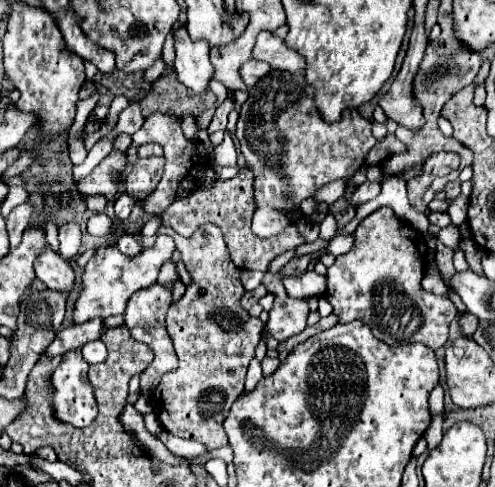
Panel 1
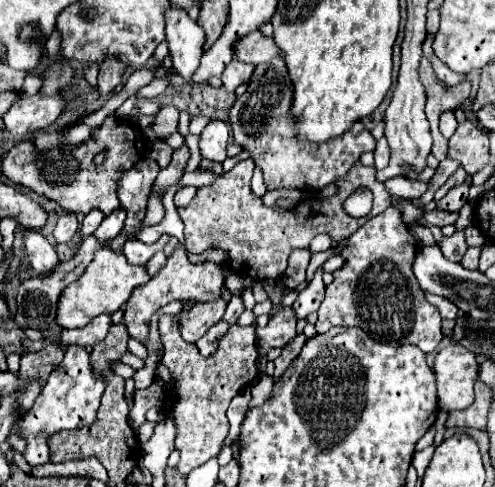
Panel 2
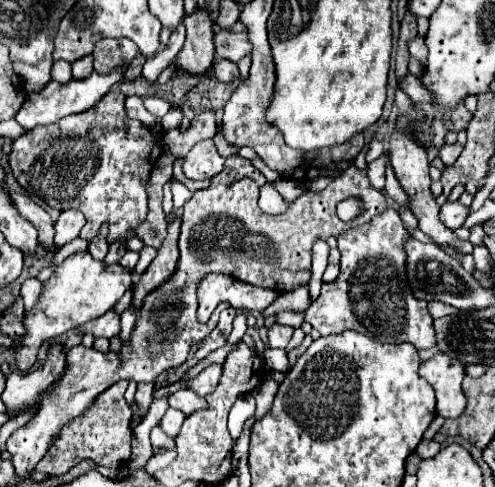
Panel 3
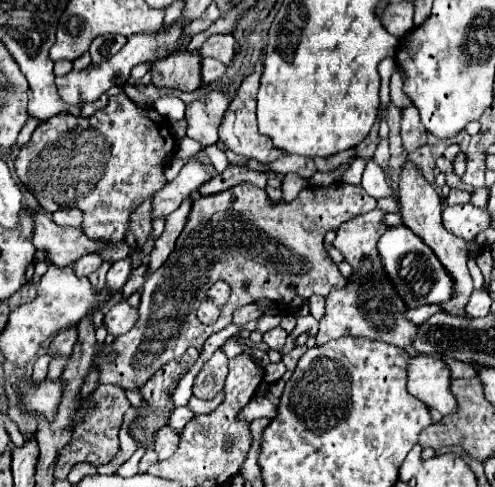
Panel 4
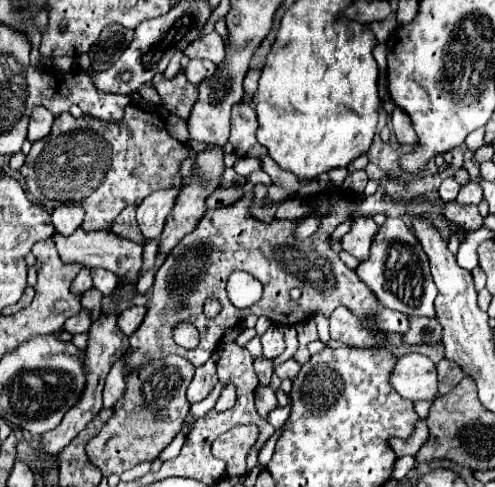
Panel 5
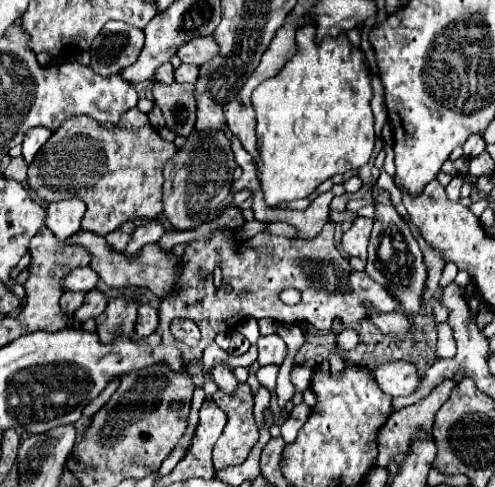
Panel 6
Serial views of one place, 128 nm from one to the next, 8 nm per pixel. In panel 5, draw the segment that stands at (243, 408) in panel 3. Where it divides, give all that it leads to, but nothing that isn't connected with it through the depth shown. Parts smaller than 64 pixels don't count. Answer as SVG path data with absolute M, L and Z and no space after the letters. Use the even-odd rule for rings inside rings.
M286 406L286 408L276 408L276 410L270 412L268 422L278 430L278 428L284 426L284 422L288 420L288 416L290 416L290 408L288 408L288 406Z

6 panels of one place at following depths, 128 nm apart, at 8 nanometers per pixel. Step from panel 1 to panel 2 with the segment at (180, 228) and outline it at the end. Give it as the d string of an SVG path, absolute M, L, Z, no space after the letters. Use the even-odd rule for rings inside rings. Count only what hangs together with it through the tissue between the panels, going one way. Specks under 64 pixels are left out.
M242 160L238 162L230 172L216 178L212 184L198 188L194 200L178 208L178 214L184 222L184 238L188 242L190 254L202 254L212 248L222 248L230 256L230 268L234 272L244 272L252 280L274 280L282 278L288 268L288 256L296 248L308 248L310 240L316 234L328 234L332 240L346 240L350 234L354 234L360 226L366 224L368 218L350 218L342 210L342 202L360 186L366 186L374 192L374 208L372 212L382 214L390 206L390 194L384 188L382 182L376 180L376 168L364 166L362 162L356 162L344 180L336 180L338 192L330 198L306 198L296 208L288 210L286 214L280 214L272 208L266 208L262 200L252 192L250 180L252 180L254 162Z

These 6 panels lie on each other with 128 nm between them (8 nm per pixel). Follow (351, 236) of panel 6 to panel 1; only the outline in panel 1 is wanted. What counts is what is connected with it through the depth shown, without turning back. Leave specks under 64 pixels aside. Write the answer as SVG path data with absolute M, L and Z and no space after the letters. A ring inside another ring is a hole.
M382 206L370 216L366 216L356 232L354 246L350 252L336 258L336 262L328 268L328 290L326 300L332 304L332 312L338 316L338 322L354 322L362 320L372 328L372 334L386 344L410 344L422 342L432 350L442 348L448 342L448 326L456 318L458 310L450 298L436 296L432 292L422 290L420 280L424 276L424 256L426 256L426 240L412 226L404 224L396 218L390 206Z

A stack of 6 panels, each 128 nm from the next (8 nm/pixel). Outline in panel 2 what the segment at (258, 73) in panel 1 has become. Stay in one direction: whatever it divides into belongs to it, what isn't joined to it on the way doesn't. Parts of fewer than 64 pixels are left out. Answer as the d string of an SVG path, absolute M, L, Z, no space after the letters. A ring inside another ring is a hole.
M232 60L222 72L222 82L224 82L228 92L234 92L240 84L248 84L250 82L252 72L254 72L252 64L246 64L246 62L240 62L240 60Z

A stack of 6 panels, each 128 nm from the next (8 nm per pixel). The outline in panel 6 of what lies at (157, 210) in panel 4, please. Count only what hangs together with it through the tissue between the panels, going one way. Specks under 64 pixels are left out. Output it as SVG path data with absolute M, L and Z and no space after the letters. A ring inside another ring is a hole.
M154 220L148 222L146 226L136 228L134 234L132 234L132 238L130 238L130 242L128 242L126 248L122 250L122 254L126 254L128 258L134 258L134 256L140 254L140 250L142 250L146 244L156 244L156 242L162 238L162 234L164 234L162 224L158 224L158 222L154 222Z

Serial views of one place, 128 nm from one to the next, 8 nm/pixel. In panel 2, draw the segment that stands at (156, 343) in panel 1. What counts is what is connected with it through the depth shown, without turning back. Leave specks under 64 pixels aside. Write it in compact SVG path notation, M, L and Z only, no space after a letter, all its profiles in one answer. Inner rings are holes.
M178 244L172 256L166 258L166 264L160 268L160 272L152 276L148 284L132 292L130 300L124 306L124 326L132 338L144 342L148 336L148 322L152 314L158 312L158 308L166 306L172 300L180 300L182 296L198 296L200 302L214 302L214 300L220 300L222 290L224 290L224 264L218 264L218 262L192 264L186 256L184 244Z

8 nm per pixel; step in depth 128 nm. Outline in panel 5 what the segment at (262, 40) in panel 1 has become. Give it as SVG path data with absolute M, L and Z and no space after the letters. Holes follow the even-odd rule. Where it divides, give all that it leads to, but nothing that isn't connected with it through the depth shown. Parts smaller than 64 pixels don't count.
M210 32L210 34L194 40L192 44L188 44L186 50L184 50L184 56L188 56L188 58L206 58L214 64L220 64L220 62L224 62L226 46L224 46L224 40L220 38L218 32Z

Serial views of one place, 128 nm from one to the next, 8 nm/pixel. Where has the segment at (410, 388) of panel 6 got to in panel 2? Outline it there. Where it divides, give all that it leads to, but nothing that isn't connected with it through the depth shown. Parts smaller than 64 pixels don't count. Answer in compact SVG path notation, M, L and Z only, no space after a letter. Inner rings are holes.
M460 344L442 348L432 366L438 386L438 404L446 412L464 410L474 402L474 382L478 380L478 362L472 352Z

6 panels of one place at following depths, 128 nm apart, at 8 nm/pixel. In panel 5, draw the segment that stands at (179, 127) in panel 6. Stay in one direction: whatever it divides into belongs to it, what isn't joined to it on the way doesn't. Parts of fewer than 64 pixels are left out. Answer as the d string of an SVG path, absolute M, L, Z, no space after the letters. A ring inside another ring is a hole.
M180 72L174 80L166 80L162 74L158 74L152 80L152 84L162 98L162 106L166 106L170 114L176 114L182 120L188 120L192 106L198 98L198 88L186 80L184 72Z

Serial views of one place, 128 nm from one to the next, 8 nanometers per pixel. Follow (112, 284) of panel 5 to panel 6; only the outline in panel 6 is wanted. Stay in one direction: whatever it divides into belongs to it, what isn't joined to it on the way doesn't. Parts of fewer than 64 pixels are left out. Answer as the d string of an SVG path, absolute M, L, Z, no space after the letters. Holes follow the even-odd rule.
M86 266L86 268L74 268L68 276L62 278L62 292L90 292L98 284L98 274Z

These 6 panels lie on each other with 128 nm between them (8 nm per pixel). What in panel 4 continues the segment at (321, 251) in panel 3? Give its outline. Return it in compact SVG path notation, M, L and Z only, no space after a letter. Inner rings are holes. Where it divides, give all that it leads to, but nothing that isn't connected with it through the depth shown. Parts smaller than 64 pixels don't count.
M312 296L308 308L310 308L310 314L312 314L316 320L322 320L322 318L324 318L324 298Z

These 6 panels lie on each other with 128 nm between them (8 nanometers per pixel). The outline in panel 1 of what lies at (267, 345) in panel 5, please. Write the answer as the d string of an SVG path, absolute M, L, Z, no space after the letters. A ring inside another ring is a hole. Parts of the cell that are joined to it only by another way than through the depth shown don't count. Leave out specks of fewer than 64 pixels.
M266 272L262 284L268 292L274 294L274 306L270 310L270 320L266 324L266 332L278 342L288 340L290 336L300 334L306 328L308 318L308 302L292 300L282 286L278 286L278 274Z

